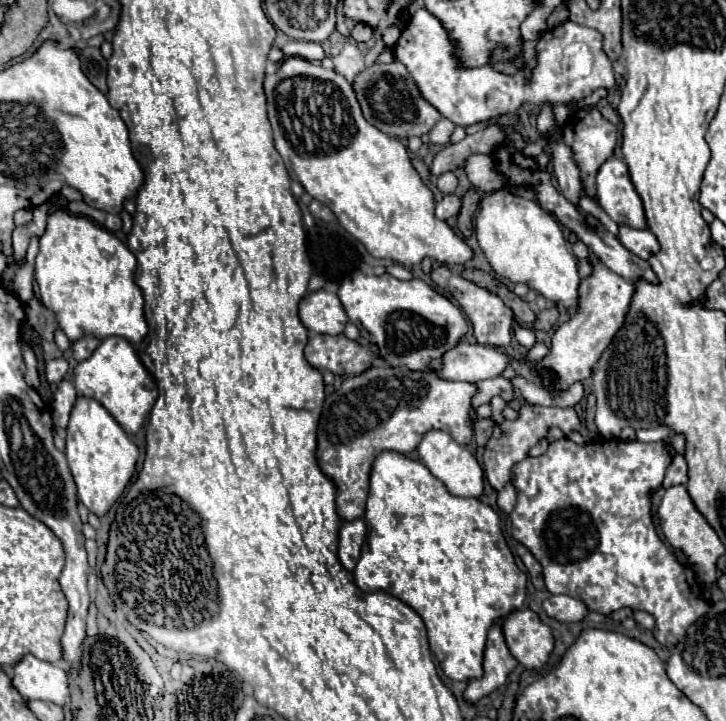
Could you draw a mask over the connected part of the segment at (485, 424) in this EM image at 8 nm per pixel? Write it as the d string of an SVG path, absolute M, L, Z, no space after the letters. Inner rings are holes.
M480 417L474 419L474 439L476 439L476 443L480 447L484 447L484 443L488 439L492 427L494 427L494 421L492 419L480 419Z

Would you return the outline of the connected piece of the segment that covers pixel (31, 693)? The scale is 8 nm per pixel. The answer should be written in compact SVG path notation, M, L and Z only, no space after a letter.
M26 653L12 667L12 687L26 699L42 699L52 701L56 705L64 705L68 701L68 675L64 669L40 661L34 655Z

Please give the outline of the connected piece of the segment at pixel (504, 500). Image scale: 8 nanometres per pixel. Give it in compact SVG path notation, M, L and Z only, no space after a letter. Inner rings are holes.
M508 483L500 493L498 493L498 507L506 513L510 513L516 505L516 491L514 491L514 485Z

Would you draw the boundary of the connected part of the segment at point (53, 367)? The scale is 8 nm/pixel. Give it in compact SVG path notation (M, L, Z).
M64 357L52 359L52 361L48 361L48 365L46 365L46 379L48 379L50 383L62 381L64 375L66 375L66 371L68 371L68 361L66 361Z

